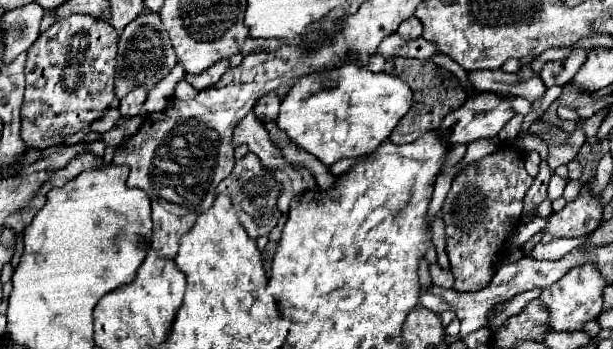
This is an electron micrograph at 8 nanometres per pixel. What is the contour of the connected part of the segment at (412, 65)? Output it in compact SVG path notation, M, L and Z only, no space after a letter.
M393 57L393 59L387 59L383 71L385 71L385 73L391 73L391 75L395 75L395 77L399 77L399 79L403 79L403 81L415 91L411 109L409 109L407 115L399 121L399 125L393 129L393 133L391 133L391 137L389 137L395 145L413 143L413 141L415 141L417 137L421 137L423 133L433 131L433 129L439 129L439 123L441 123L443 115L455 111L457 107L461 107L461 105L467 101L467 93L465 93L465 89L459 85L457 77L455 77L451 71L447 71L445 67L435 65L433 61L409 59L409 57Z

